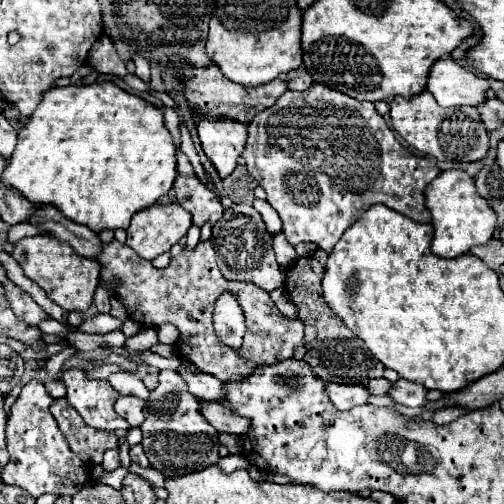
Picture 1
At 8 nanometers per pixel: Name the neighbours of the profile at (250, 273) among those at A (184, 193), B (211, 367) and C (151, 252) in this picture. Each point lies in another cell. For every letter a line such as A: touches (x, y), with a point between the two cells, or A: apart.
A: touches (220, 217)
B: touches (230, 279)
C: apart

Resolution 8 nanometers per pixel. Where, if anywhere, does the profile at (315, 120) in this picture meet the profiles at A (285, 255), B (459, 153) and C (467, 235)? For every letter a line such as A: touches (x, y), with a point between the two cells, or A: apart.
A: touches (287, 239)
B: touches (399, 137)
C: touches (424, 197)

